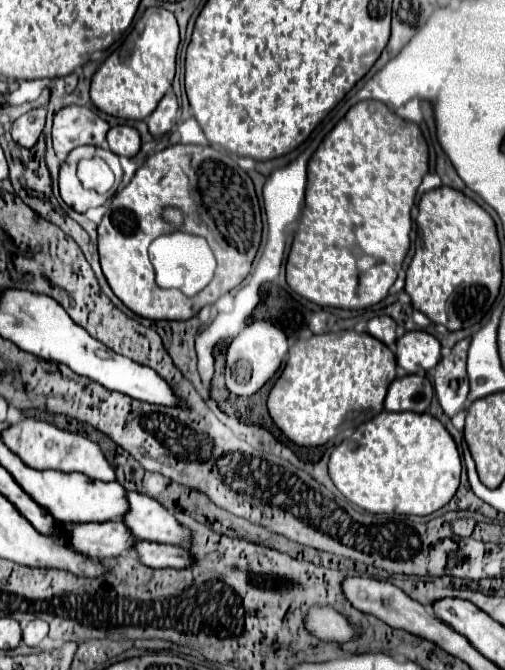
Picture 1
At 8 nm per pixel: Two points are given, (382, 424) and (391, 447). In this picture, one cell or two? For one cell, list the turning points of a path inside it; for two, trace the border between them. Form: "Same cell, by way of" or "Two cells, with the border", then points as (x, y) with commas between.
Same cell, by way of (388, 444)

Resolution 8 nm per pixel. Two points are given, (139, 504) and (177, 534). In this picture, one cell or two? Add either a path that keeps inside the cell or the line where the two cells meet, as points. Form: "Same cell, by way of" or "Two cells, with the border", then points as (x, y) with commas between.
Same cell, by way of (148, 520), (174, 530)

